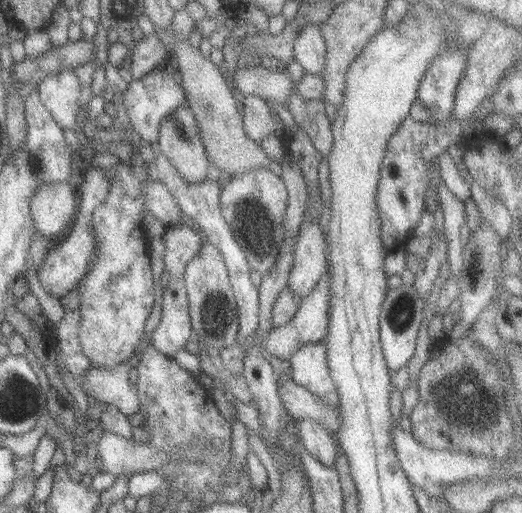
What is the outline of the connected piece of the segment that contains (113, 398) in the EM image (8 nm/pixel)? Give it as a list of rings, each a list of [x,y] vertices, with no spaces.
[[[124,362],[111,370],[87,369],[87,373],[81,377],[86,396],[92,397],[93,403],[104,402],[115,407],[125,416],[137,413],[137,389],[128,381],[131,366],[130,362]]]

